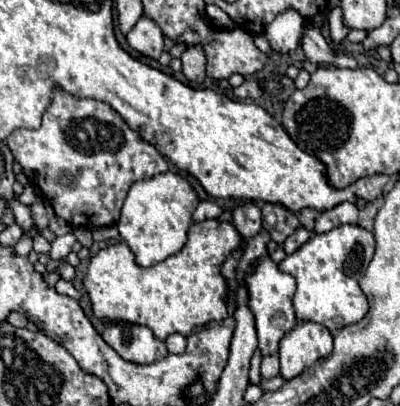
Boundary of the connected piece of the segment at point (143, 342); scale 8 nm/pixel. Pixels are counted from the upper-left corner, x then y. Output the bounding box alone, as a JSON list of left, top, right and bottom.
[102,322,168,364]

